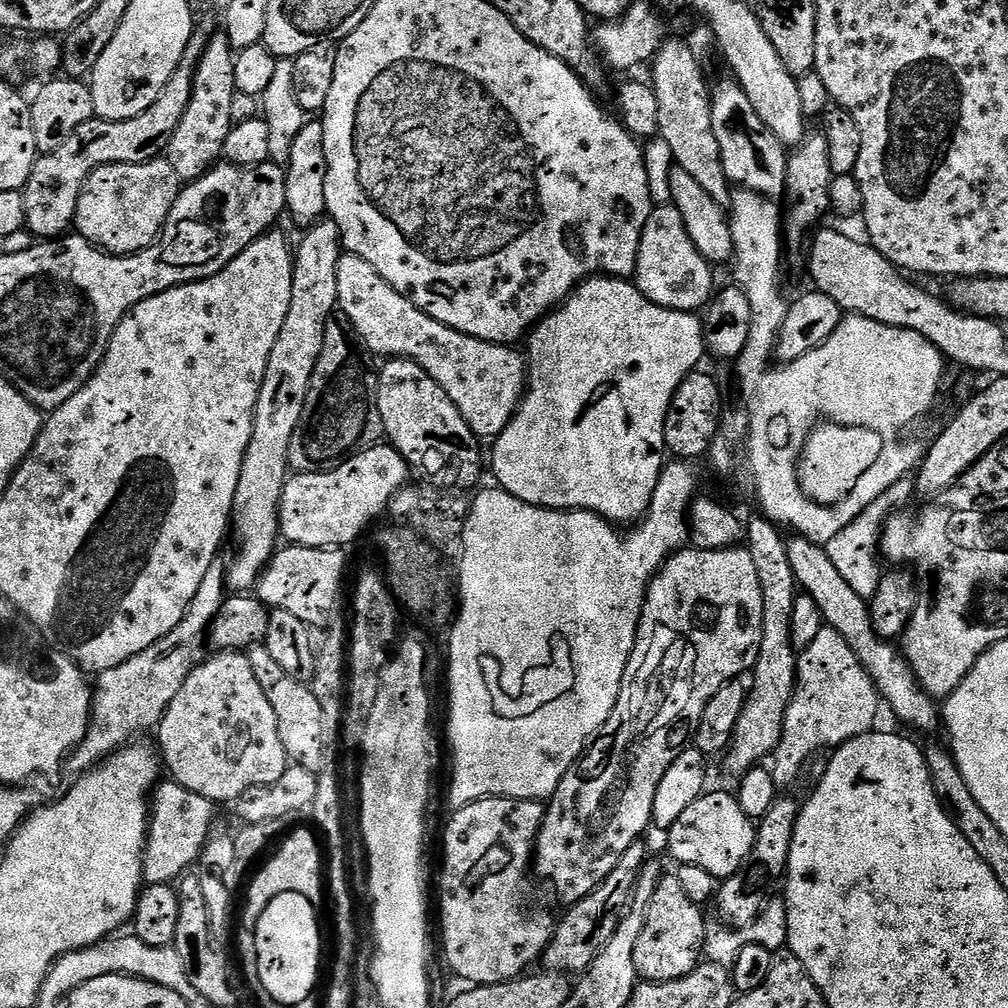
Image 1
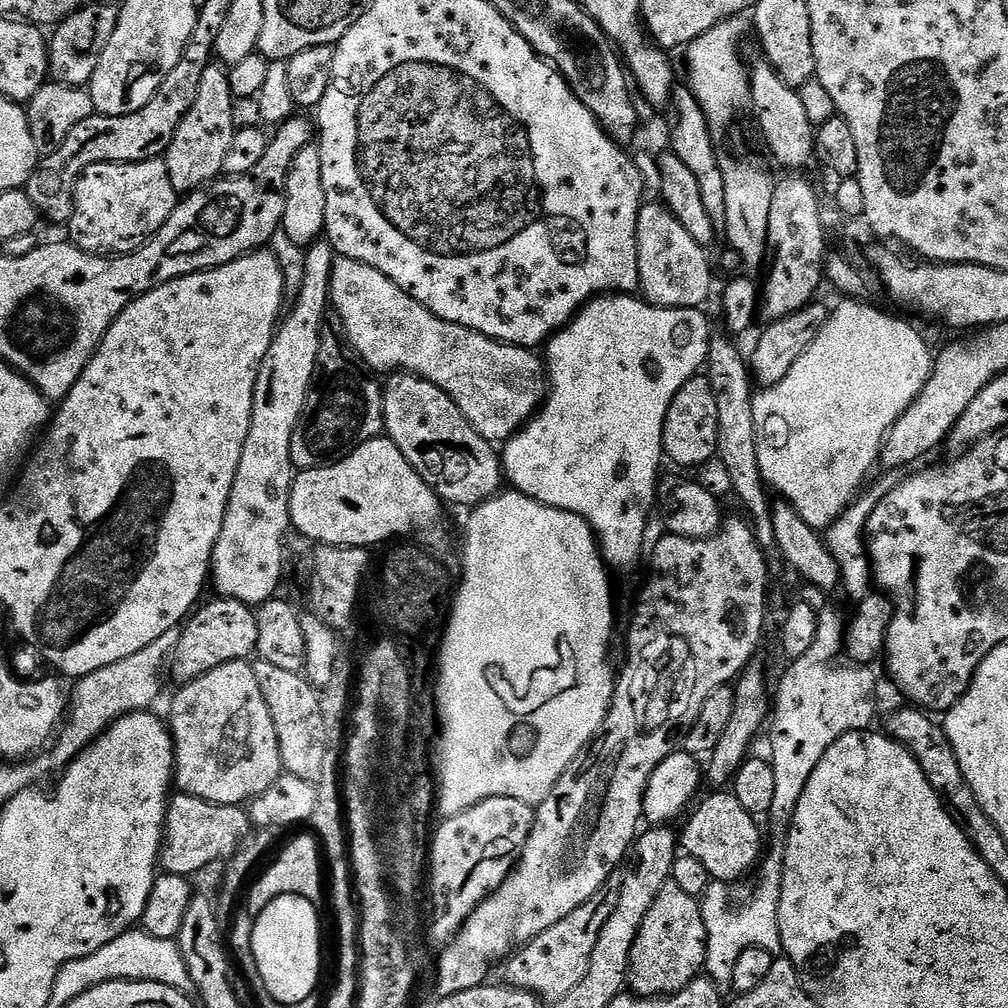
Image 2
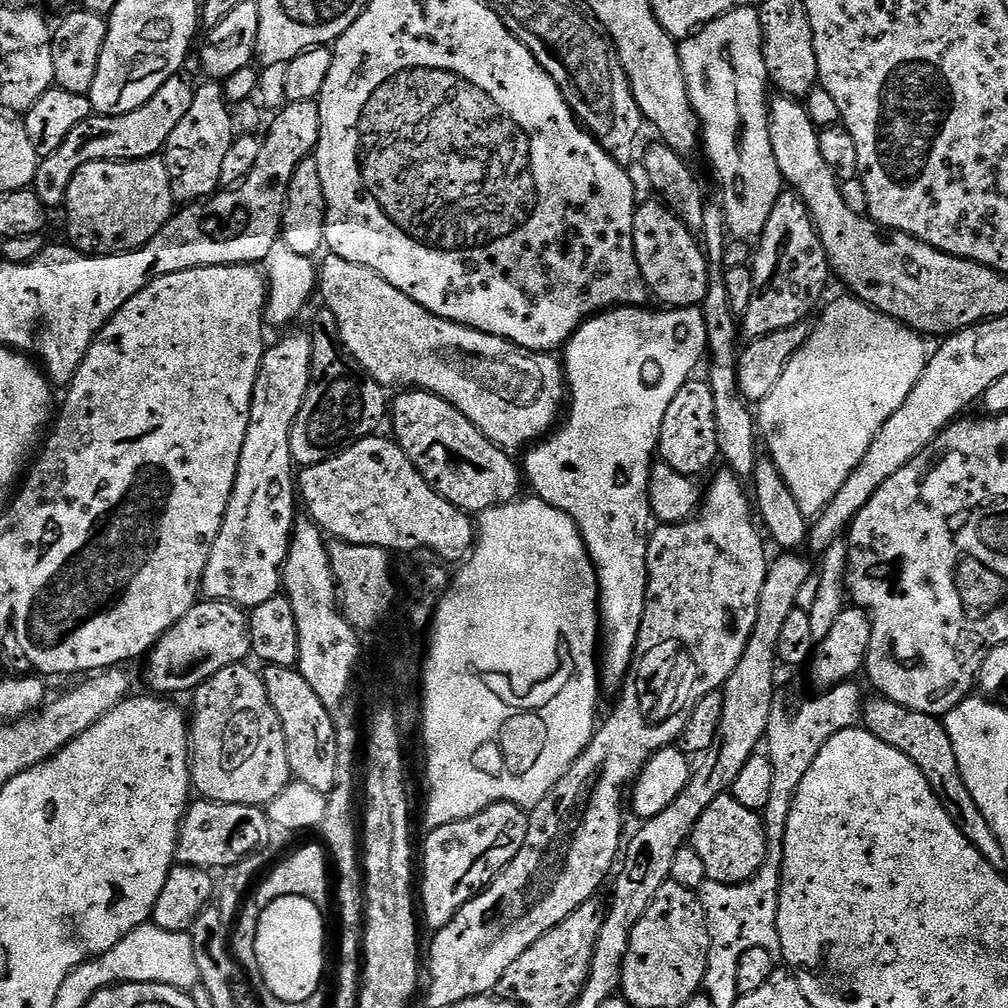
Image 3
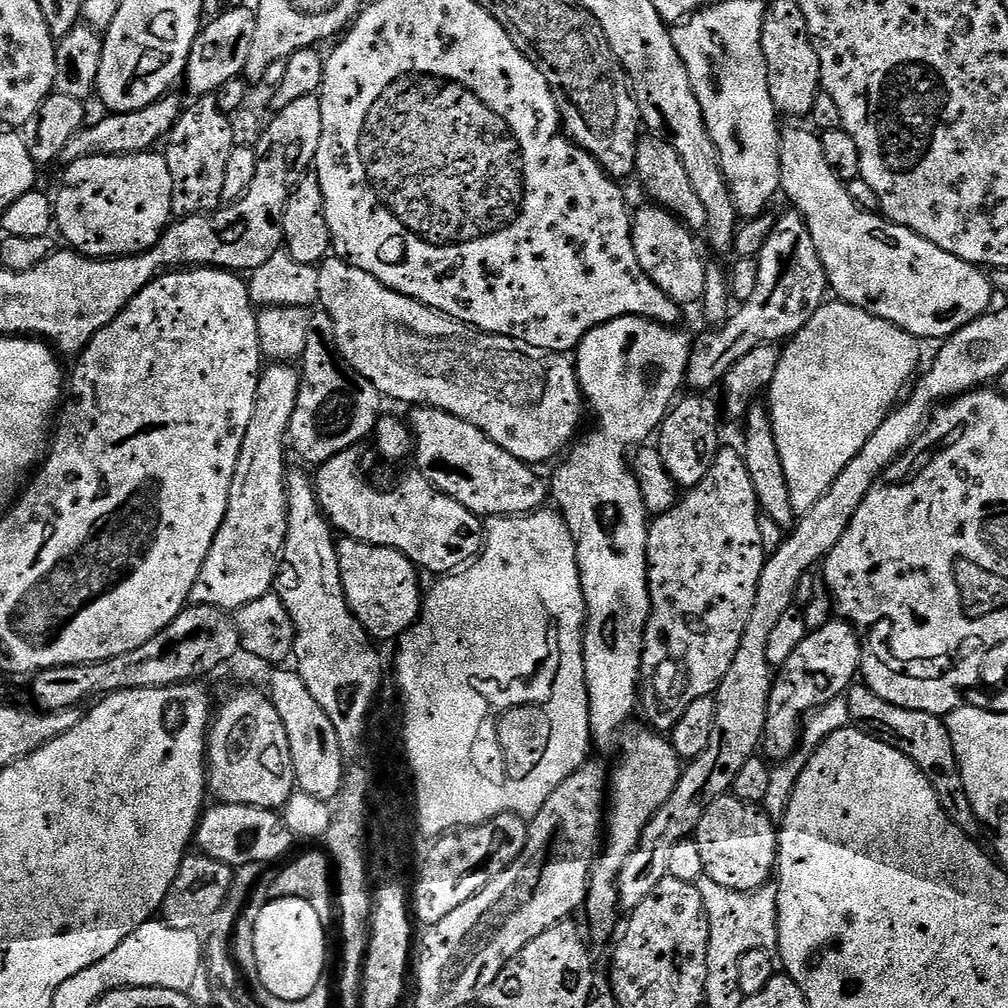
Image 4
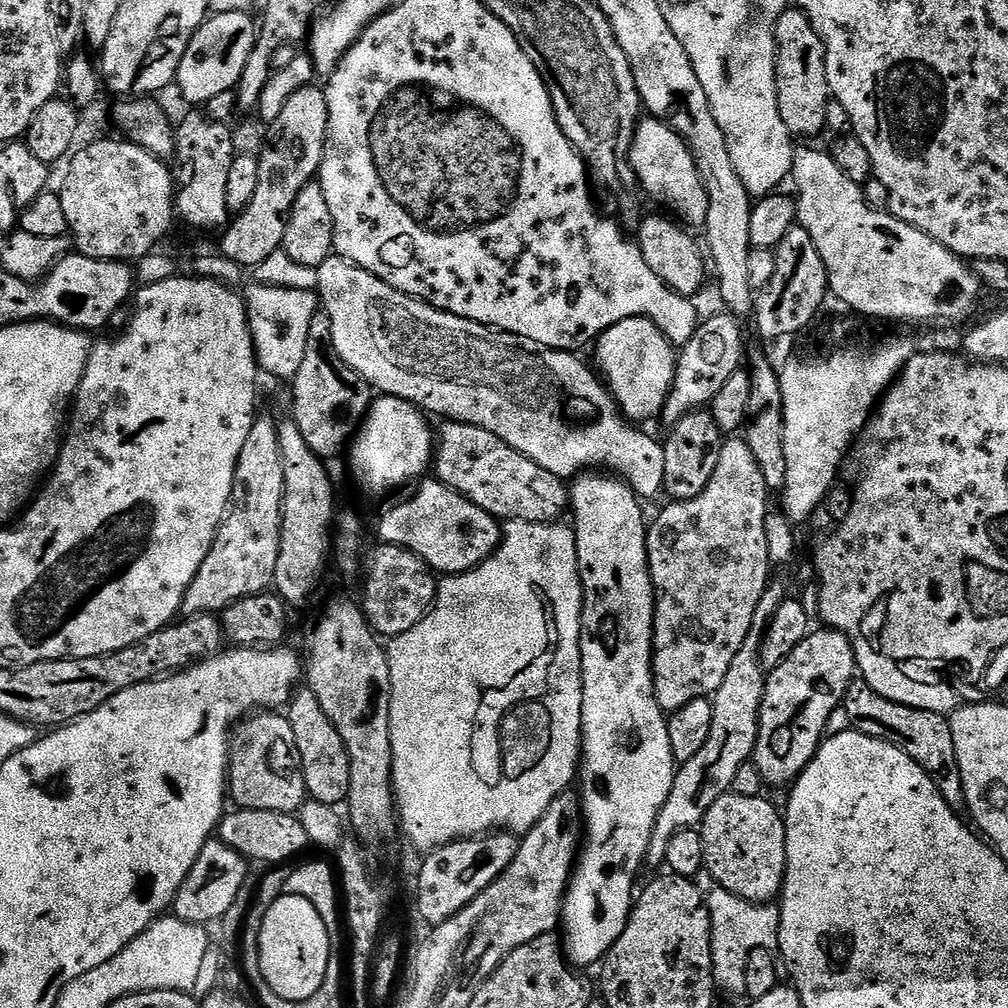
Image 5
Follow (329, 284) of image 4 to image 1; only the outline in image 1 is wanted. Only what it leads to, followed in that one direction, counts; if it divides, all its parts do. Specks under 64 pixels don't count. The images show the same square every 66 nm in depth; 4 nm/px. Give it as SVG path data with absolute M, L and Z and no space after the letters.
M351 254L341 255L338 262L338 308L350 318L356 335L369 353L377 352L380 358L403 358L418 362L418 366L422 366L422 370L426 370L426 374L430 374L430 378L434 378L434 382L438 382L438 386L446 390L450 402L458 406L462 418L466 418L475 436L499 436L516 415L526 391L526 360L521 353L519 356L515 352L515 347L491 344L467 336L430 318L430 314L422 311L411 296L398 294L398 290L394 290L394 286L390 286L390 282L386 282L386 278L382 278L382 274L378 274L378 270L370 266L370 262Z

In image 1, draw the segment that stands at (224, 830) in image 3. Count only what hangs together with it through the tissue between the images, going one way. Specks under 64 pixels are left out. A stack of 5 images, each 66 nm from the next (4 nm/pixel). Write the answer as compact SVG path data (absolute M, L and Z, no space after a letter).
M175 782L157 783L150 797L148 817L148 841L144 843L145 885L172 884L189 871L188 868L199 861L208 837L214 831L217 805L211 800L186 790Z

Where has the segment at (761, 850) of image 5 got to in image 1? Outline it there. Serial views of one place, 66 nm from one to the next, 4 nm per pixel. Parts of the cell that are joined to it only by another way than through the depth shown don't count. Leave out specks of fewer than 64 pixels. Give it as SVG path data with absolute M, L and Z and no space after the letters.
M708 790L703 796L690 802L686 810L682 810L678 822L667 829L666 836L668 852L676 859L677 865L702 866L706 874L723 882L747 865L756 837L756 824L749 816L742 814L742 806L731 791Z

